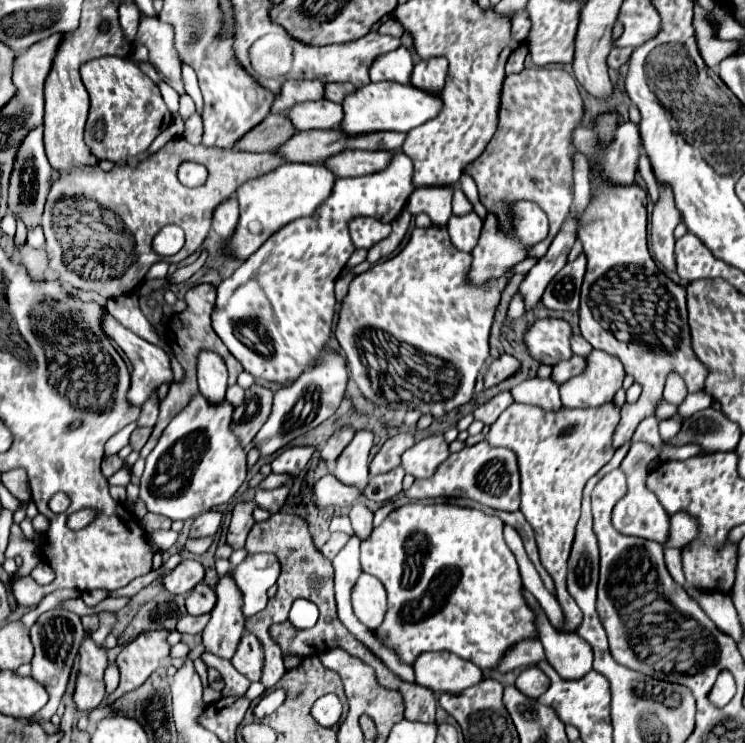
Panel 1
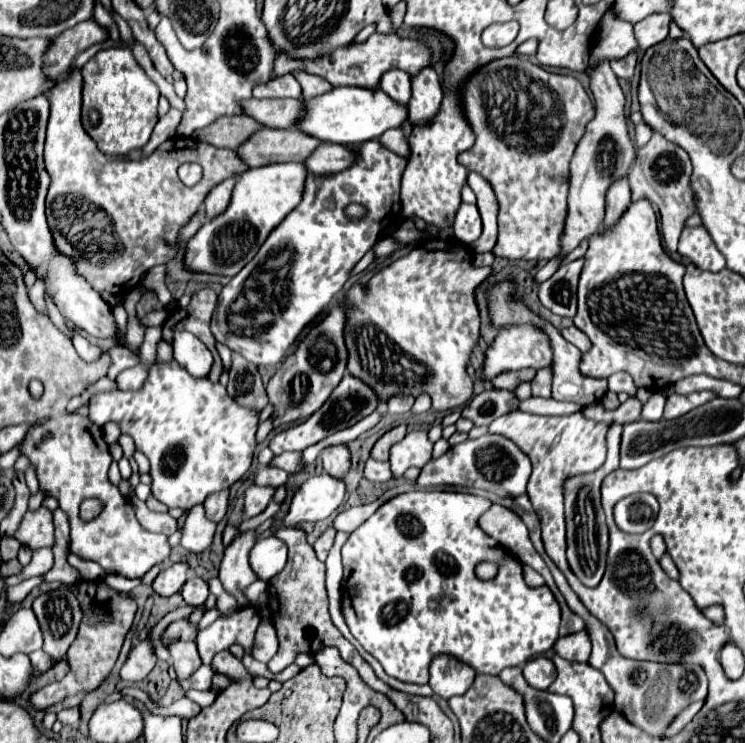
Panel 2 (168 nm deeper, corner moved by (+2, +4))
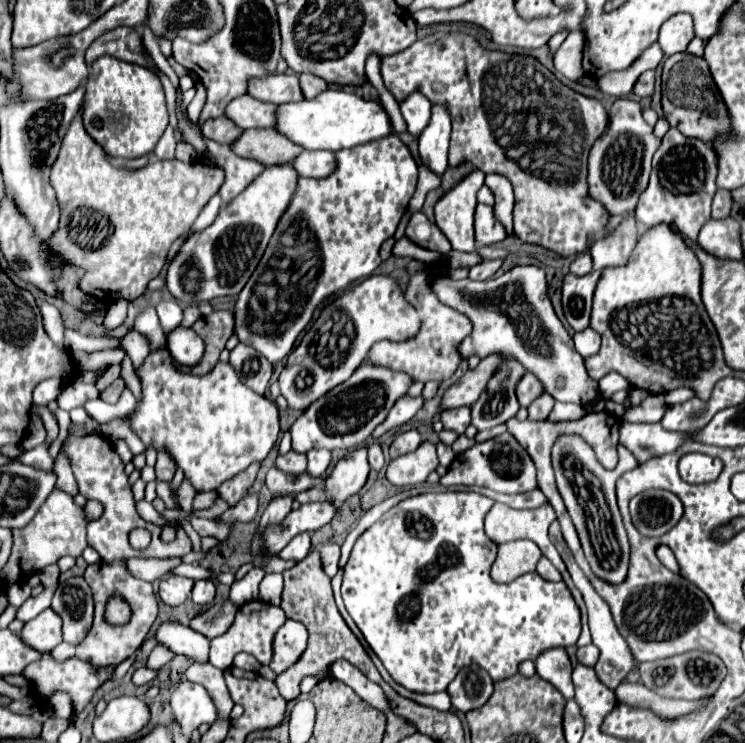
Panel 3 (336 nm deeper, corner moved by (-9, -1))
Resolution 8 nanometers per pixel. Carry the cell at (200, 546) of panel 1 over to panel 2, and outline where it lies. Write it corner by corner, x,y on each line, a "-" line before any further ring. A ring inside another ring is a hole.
197,505
195,509
189,511
189,515
187,515
187,519
185,519
181,545
183,545
187,551
201,553
203,549
207,549
207,547
211,545
213,533
215,533
215,523
205,517
203,505

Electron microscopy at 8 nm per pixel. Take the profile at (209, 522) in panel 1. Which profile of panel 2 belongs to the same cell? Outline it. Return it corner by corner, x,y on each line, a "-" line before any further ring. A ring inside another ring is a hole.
221,491
221,493
213,493
213,495
209,495
209,499
205,499
203,507
205,507
205,517
209,521
219,523
225,517
227,497
229,497
229,491

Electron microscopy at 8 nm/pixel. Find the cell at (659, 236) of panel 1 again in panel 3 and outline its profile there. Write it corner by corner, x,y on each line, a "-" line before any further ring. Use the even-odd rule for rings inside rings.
670,128
652,160
650,184
640,196
635,218
638,229
645,231
663,220
674,220
674,228
696,240
700,228
710,220
710,204
716,192
716,154
708,142
686,138
678,128

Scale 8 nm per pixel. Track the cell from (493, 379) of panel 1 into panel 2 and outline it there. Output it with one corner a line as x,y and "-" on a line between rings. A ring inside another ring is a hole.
525,369
525,371
505,371
505,373
497,375
497,379
491,379
491,383
497,389
513,391
521,381
531,381
535,377
535,373
537,371
533,371
533,369

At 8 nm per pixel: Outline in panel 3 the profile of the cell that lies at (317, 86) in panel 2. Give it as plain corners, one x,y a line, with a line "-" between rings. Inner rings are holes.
300,74
300,88
302,88
304,98
314,98
320,92
324,92
328,88
328,84
314,74

